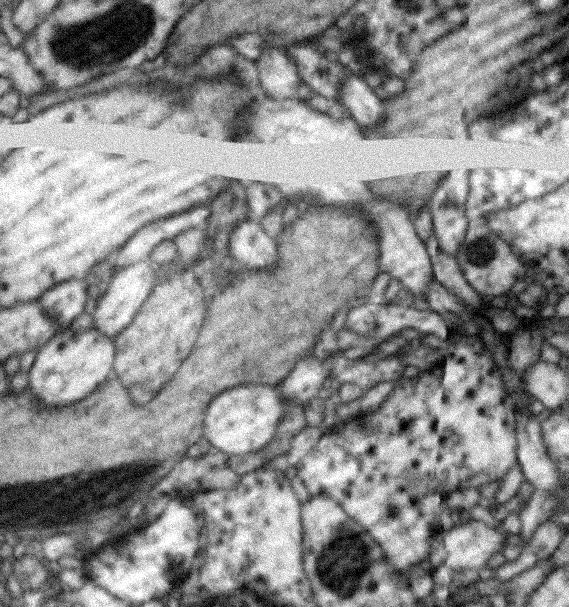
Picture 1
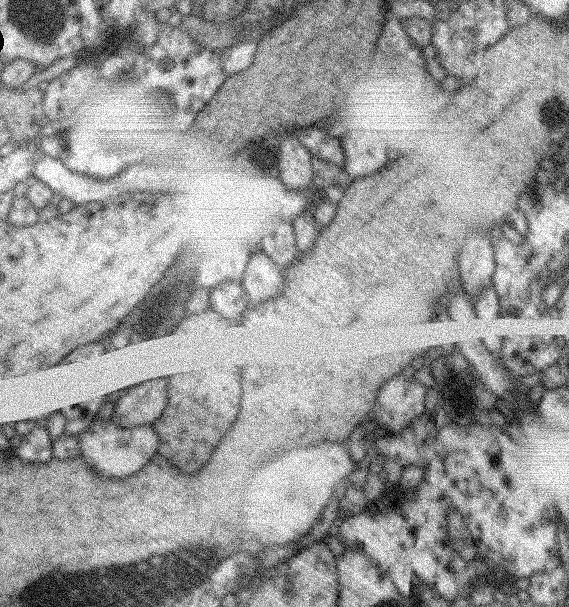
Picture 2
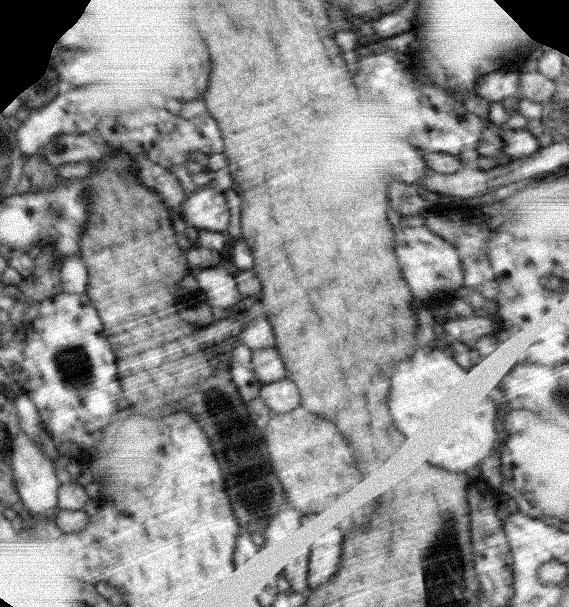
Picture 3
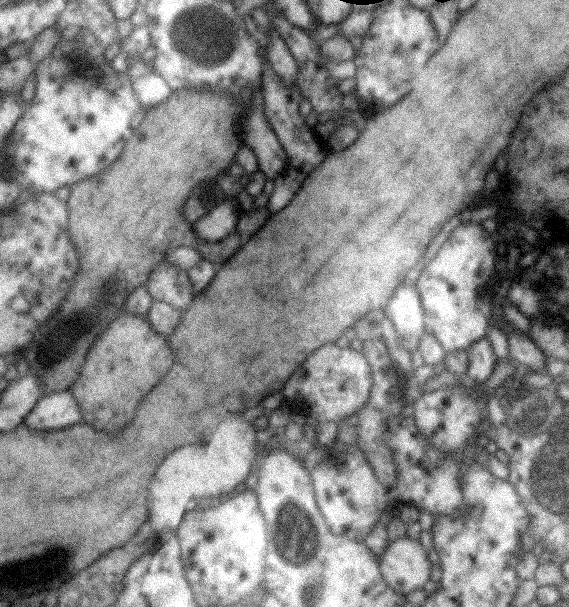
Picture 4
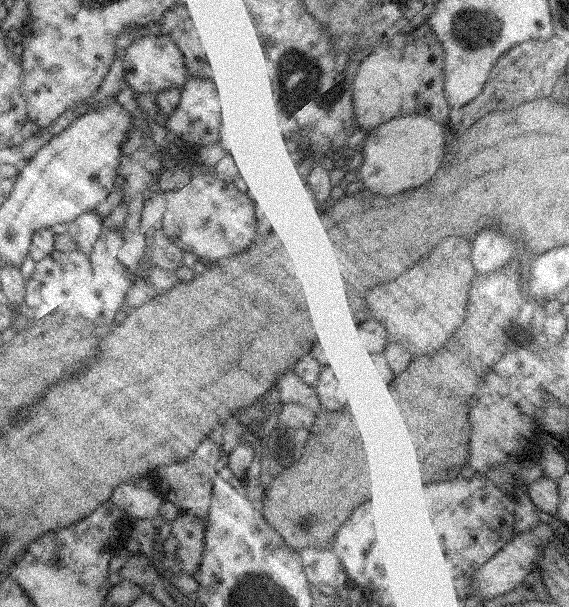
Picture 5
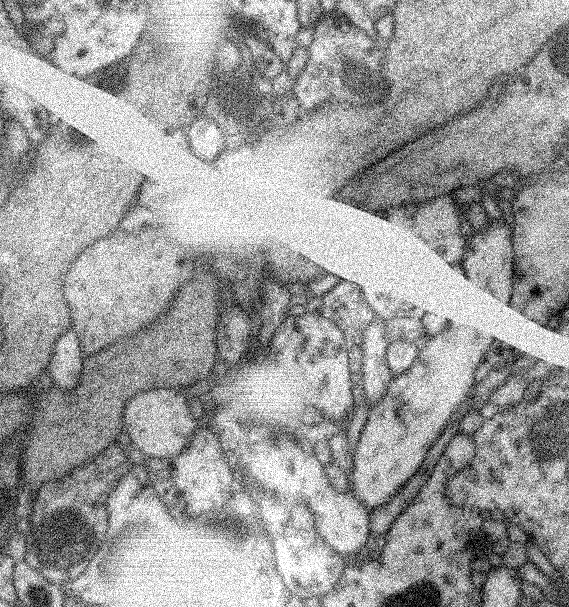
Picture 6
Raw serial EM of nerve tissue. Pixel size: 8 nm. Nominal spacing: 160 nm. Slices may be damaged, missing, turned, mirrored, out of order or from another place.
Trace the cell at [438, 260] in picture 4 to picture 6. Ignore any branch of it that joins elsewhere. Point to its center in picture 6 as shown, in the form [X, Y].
[429, 235]

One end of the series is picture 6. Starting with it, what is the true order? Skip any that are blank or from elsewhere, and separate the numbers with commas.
6, 5, 4, 3, 2, 1

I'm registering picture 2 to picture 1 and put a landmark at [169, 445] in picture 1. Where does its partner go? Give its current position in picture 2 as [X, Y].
[210, 536]

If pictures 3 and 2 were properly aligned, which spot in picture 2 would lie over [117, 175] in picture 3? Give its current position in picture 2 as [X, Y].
[337, 53]

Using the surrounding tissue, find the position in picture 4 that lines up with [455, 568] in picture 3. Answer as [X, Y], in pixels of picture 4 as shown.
[77, 558]

